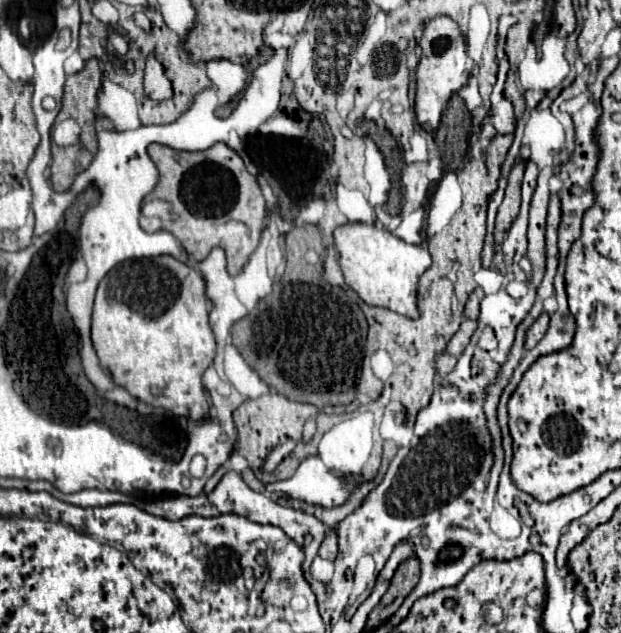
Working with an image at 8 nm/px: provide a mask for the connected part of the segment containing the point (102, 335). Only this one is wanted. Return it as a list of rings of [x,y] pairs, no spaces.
[[[172,255],[136,259],[118,265],[98,287],[92,315],[92,341],[100,365],[112,373],[116,385],[124,387],[138,401],[168,409],[174,415],[190,415],[192,421],[208,419],[210,405],[200,377],[214,361],[216,339],[208,323],[206,281],[200,271],[180,263]]]

